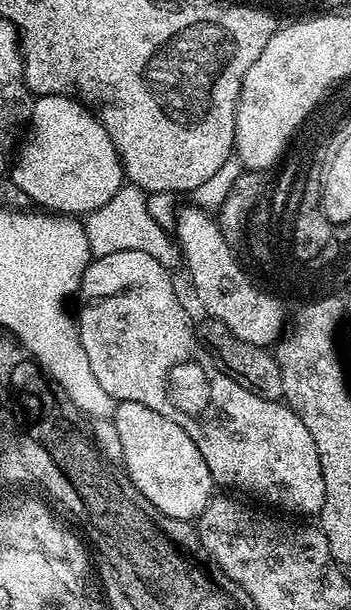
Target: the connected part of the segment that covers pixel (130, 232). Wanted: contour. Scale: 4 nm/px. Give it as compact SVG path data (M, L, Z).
M125 183L105 205L86 216L84 229L92 258L104 258L119 251L140 251L151 255L169 271L180 268L183 261L180 248L171 239L170 243L166 228L160 226L149 213L147 198L143 189Z

